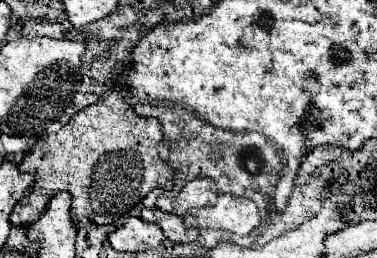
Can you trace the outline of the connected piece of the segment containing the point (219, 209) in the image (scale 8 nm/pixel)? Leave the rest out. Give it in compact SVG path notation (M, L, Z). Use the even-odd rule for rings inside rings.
M220 194L214 206L204 206L196 212L188 210L184 224L188 228L222 228L246 236L260 224L260 212L256 202L250 198Z

